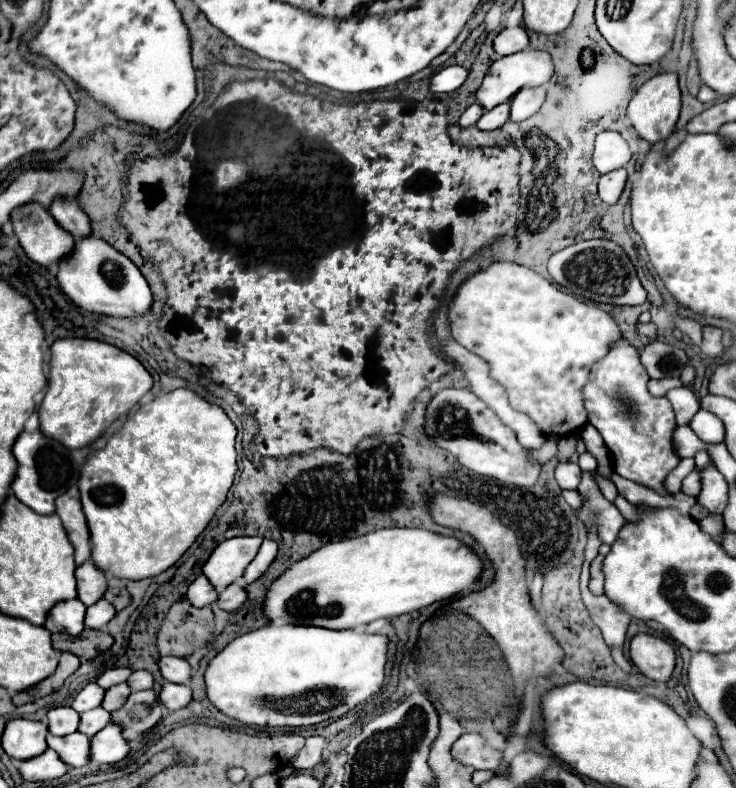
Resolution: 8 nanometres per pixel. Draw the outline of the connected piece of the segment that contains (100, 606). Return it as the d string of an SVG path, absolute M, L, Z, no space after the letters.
M101 598L99 602L95 602L93 606L87 608L87 616L85 616L85 628L91 628L91 630L103 630L109 620L115 616L115 608L105 600Z

